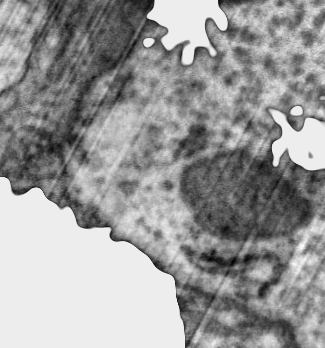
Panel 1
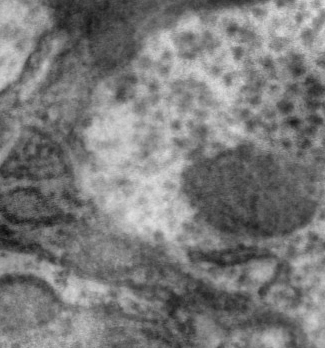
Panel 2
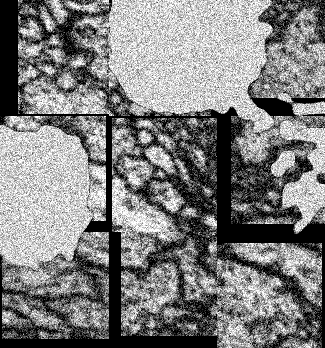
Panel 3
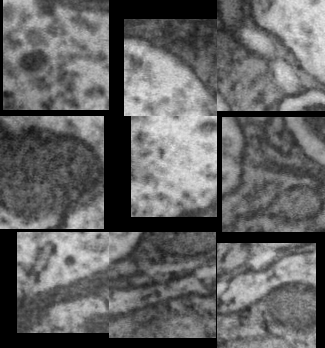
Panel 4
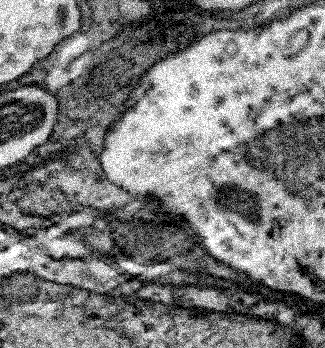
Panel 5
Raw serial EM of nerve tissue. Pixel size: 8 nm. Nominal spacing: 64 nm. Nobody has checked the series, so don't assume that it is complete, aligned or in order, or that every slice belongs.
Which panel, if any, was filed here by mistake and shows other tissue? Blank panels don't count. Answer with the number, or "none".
3

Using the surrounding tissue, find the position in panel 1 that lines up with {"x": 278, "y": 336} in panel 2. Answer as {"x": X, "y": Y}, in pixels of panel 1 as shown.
{"x": 278, "y": 336}

